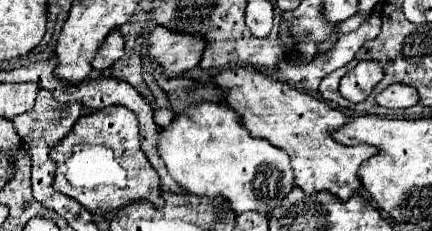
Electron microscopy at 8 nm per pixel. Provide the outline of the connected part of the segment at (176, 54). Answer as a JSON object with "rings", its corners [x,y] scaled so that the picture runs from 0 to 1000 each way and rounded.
{"rings":[[[359,117],[345,152],[345,264],[368,273],[387,333],[442,307],[470,238],[470,169],[410,152],[382,117]]]}

